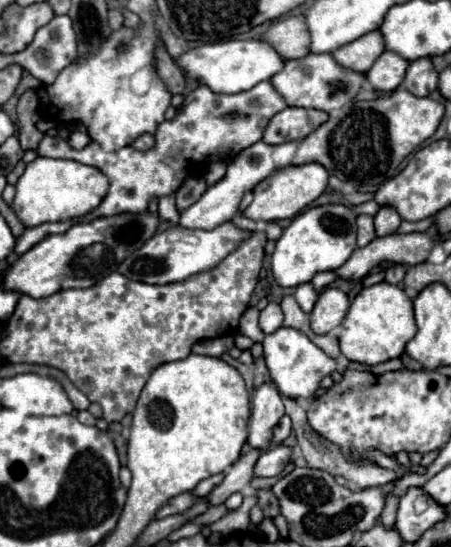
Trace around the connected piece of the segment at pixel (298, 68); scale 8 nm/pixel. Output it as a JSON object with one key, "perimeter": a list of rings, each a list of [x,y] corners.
{"perimeter":[[[330,53],[306,55],[302,59],[286,61],[284,69],[270,79],[270,83],[274,85],[274,89],[284,97],[284,101],[290,107],[320,109],[320,111],[326,111],[326,113],[332,111],[332,109],[340,109],[340,107],[348,105],[356,97],[362,81],[364,81],[364,75],[340,67],[332,59]]]}

